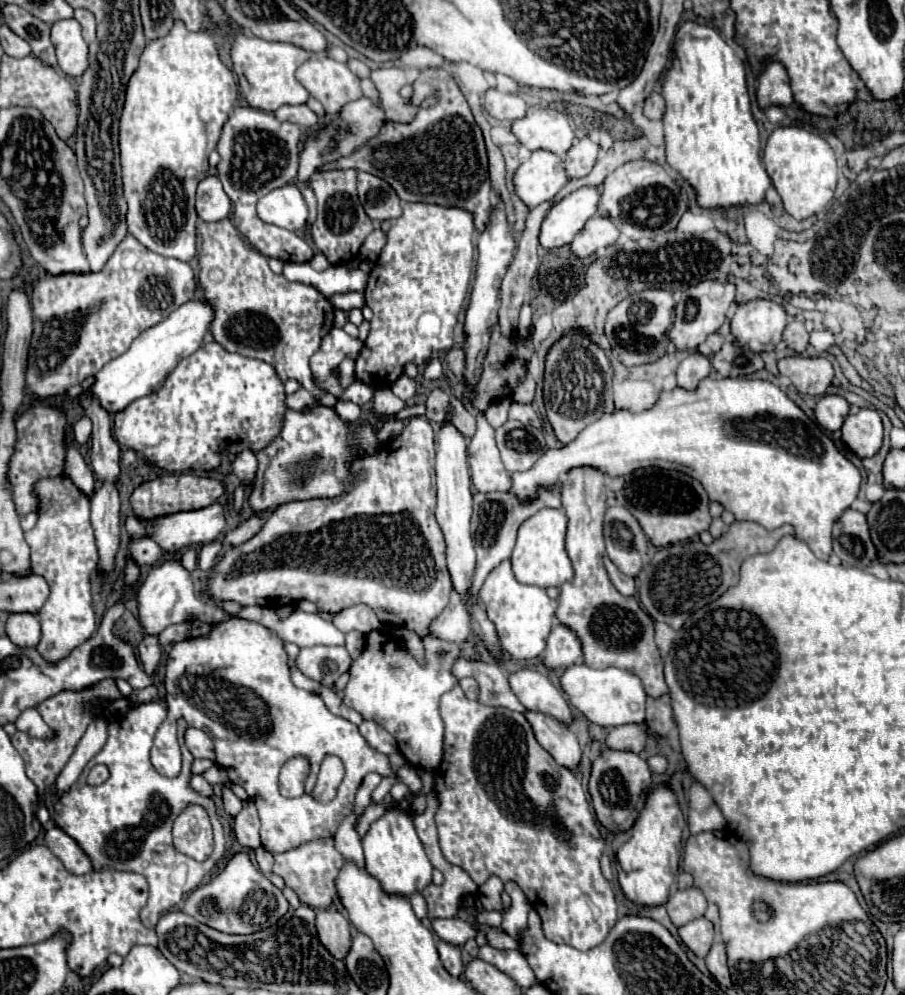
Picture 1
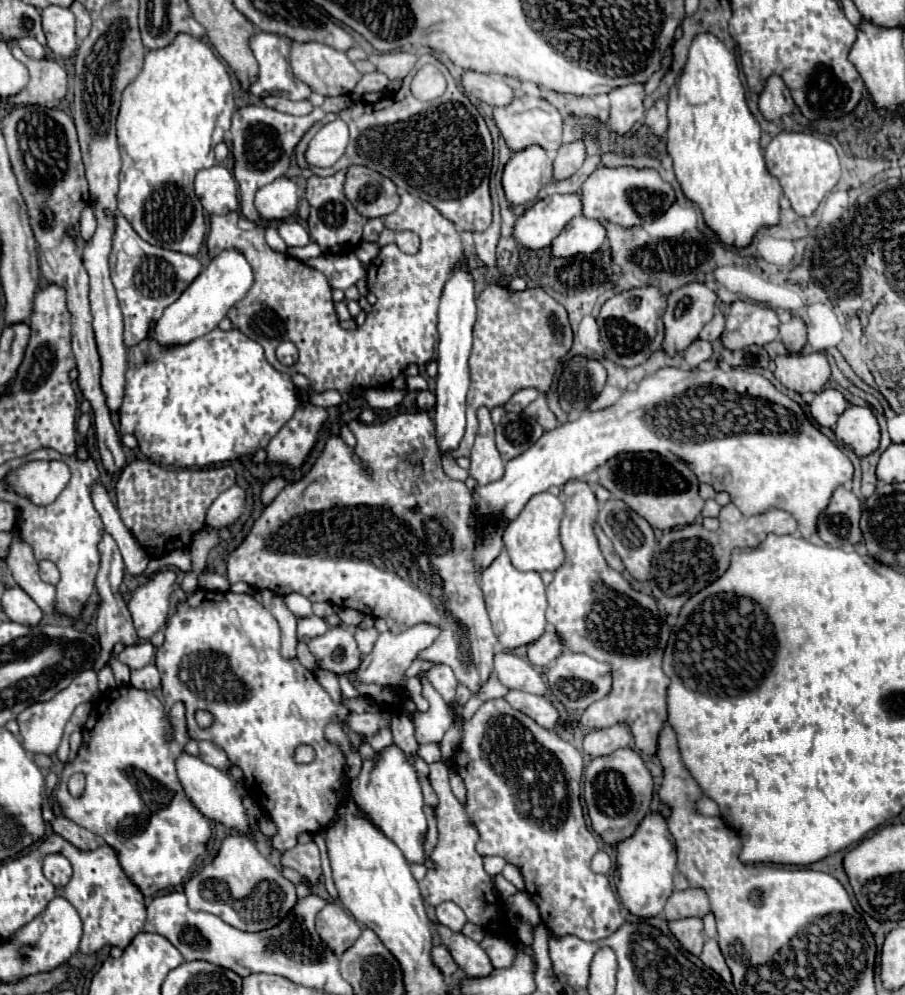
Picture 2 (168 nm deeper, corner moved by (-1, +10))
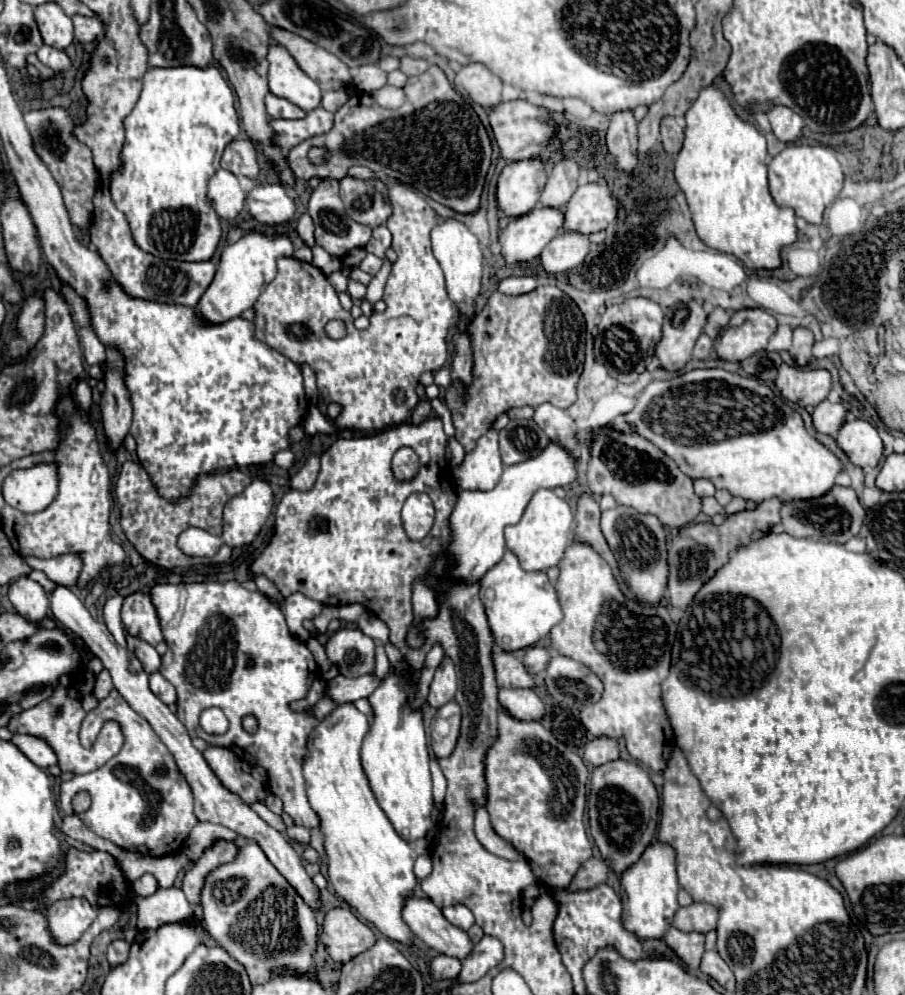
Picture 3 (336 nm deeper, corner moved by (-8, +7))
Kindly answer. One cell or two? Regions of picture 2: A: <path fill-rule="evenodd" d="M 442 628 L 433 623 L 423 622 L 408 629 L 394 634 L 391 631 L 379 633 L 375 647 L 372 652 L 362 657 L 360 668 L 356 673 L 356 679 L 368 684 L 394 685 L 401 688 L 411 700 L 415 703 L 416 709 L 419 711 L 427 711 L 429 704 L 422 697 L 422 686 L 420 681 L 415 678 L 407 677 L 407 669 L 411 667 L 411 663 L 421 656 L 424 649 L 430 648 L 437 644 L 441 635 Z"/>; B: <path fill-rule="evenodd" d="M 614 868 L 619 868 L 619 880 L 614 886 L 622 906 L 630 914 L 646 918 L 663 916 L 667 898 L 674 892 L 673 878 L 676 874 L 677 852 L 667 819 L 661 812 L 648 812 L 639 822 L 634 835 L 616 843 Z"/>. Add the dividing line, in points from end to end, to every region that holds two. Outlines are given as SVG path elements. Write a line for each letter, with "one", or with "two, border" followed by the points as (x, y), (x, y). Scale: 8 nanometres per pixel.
A: one
B: one

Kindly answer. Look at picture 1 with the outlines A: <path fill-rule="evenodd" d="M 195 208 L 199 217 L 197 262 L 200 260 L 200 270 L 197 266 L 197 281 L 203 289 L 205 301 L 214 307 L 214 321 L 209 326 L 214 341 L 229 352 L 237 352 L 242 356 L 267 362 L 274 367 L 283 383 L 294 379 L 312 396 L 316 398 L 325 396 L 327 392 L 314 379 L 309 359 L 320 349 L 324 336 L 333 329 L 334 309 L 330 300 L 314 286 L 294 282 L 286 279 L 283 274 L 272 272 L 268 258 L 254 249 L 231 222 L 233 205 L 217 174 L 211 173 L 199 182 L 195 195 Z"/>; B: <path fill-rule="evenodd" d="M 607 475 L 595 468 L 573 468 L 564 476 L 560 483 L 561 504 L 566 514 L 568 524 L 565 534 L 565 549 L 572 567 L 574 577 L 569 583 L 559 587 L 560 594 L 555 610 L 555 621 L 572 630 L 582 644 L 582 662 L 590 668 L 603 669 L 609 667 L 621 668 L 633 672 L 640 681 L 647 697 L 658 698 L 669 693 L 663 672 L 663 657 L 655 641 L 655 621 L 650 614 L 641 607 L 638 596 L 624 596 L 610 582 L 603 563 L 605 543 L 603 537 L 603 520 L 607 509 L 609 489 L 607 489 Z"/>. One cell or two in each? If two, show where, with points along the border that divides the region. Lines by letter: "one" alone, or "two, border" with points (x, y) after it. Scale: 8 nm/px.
A: two, border (229, 218), (224, 217), (217, 221), (199, 219)
B: one

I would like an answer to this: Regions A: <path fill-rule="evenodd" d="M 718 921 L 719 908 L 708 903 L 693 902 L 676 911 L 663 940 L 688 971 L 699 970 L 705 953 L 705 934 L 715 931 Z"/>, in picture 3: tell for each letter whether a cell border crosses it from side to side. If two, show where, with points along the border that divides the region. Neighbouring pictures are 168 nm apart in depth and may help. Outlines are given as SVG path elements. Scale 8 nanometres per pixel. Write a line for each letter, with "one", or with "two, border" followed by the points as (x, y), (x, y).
A: two, border (672, 926), (684, 932), (694, 931), (704, 934)

